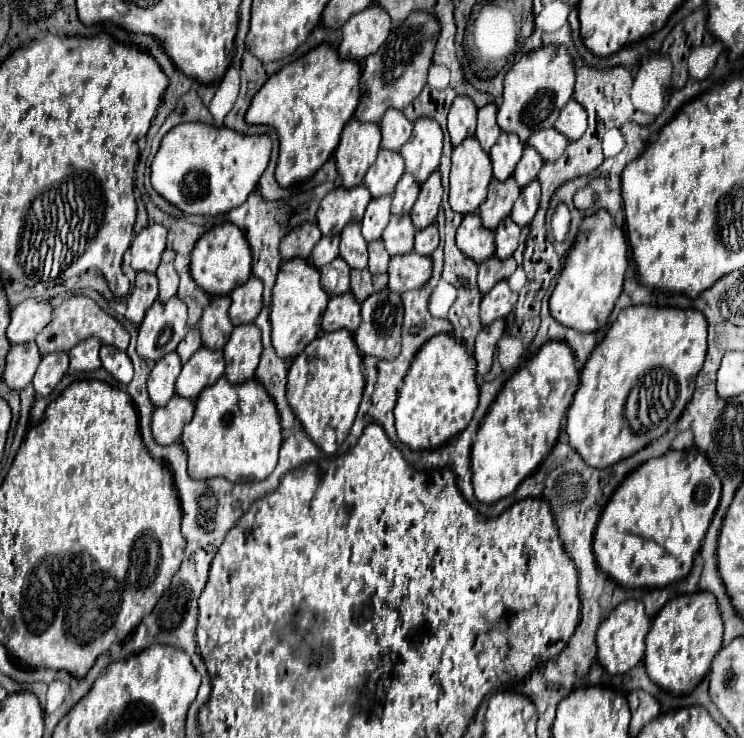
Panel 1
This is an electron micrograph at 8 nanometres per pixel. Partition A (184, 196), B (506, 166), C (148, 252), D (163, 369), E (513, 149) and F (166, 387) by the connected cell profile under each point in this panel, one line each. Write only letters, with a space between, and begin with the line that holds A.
A
B E
C
D F

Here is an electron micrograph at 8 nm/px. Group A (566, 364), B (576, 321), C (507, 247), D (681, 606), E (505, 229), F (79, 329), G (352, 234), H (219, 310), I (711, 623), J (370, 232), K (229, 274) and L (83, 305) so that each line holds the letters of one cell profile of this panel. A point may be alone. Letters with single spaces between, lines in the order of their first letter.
A
B
C E
D I
F L
G
H
J
K

